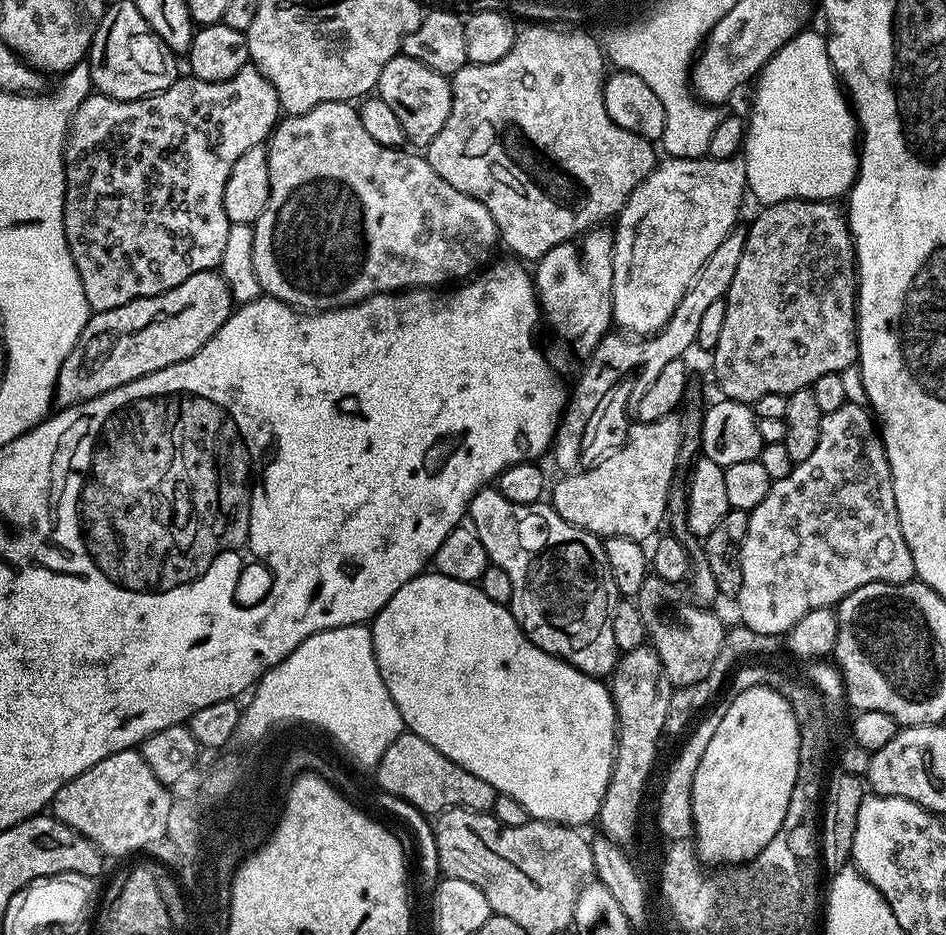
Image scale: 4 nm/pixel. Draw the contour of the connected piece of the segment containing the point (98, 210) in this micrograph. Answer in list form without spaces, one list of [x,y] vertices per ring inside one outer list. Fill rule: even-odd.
[[[255,66],[238,70],[234,78],[213,84],[198,80],[191,74],[185,77],[185,80],[184,77],[176,79],[166,90],[137,100],[115,100],[99,94],[88,96],[78,106],[74,118],[68,124],[68,139],[64,142],[64,229],[70,254],[74,258],[74,266],[78,270],[78,278],[82,278],[86,302],[92,312],[114,310],[118,306],[126,306],[126,302],[131,300],[157,296],[186,282],[190,274],[210,272],[219,265],[222,250],[226,250],[229,225],[224,205],[226,178],[230,178],[234,162],[238,162],[238,158],[242,158],[246,150],[264,144],[281,119],[282,109],[278,102],[278,94]]]

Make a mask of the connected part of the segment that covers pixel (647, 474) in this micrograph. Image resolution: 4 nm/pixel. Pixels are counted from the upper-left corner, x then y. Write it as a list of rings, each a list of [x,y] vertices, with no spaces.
[[[673,414],[658,418],[658,422],[633,423],[617,452],[602,457],[593,468],[561,475],[561,480],[550,488],[553,510],[566,522],[601,538],[621,536],[644,542],[647,536],[655,537],[660,523],[665,523],[668,498],[674,491],[672,479],[676,464],[681,463],[680,447],[686,429],[678,417]]]

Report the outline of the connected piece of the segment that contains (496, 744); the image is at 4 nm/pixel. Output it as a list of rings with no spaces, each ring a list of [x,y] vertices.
[[[435,570],[425,571],[419,576],[415,576],[410,582],[406,582],[406,586],[402,586],[402,590],[398,590],[398,594],[394,594],[390,598],[390,602],[386,602],[386,606],[382,606],[382,610],[376,613],[371,621],[372,641],[374,642],[374,654],[378,662],[378,670],[382,674],[382,682],[386,682],[386,690],[390,690],[390,698],[394,698],[394,706],[398,706],[398,714],[402,714],[405,729],[414,734],[418,734],[418,738],[426,738],[426,742],[430,742],[430,746],[434,746],[434,750],[442,750],[442,754],[446,754],[446,758],[450,758],[450,762],[458,762],[458,766],[462,766],[462,770],[470,770],[470,774],[478,774],[478,778],[482,778],[482,782],[490,782],[490,786],[494,786],[494,790],[501,796],[509,796],[514,798],[514,802],[522,802],[522,806],[526,806],[529,817],[533,820],[547,820],[549,824],[567,824],[569,826],[585,826],[597,819],[602,806],[602,798],[606,794],[606,786],[610,782],[610,774],[614,766],[616,758],[616,707],[612,701],[612,694],[609,685],[603,679],[587,676],[585,672],[580,672],[574,666],[570,666],[565,660],[558,659],[557,656],[551,656],[549,652],[543,652],[538,646],[534,646],[534,642],[530,642],[530,638],[520,628],[520,624],[511,614],[511,611],[505,605],[498,602],[490,602],[490,598],[486,598],[486,594],[476,584],[467,584],[466,582],[458,582],[458,578],[446,578]]]

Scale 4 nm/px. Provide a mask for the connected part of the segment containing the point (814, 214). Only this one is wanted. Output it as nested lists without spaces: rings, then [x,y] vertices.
[[[817,198],[814,200],[787,200],[786,202],[778,202],[777,204],[769,204],[761,207],[760,213],[752,220],[752,225],[747,225],[744,234],[744,249],[742,250],[742,259],[738,261],[738,270],[734,270],[734,282],[730,282],[730,290],[724,297],[724,305],[726,306],[726,322],[722,322],[722,334],[718,334],[718,346],[711,349],[712,356],[712,372],[716,375],[716,384],[720,387],[719,395],[725,400],[737,400],[743,404],[752,406],[758,398],[762,398],[762,394],[782,394],[783,396],[791,396],[792,393],[802,390],[803,388],[811,388],[814,382],[818,382],[818,378],[822,378],[822,374],[841,373],[845,368],[853,367],[857,363],[860,351],[858,350],[858,342],[856,341],[856,289],[858,287],[858,273],[856,271],[856,247],[852,241],[852,232],[848,229],[848,217],[843,207],[839,208],[839,203]]]

